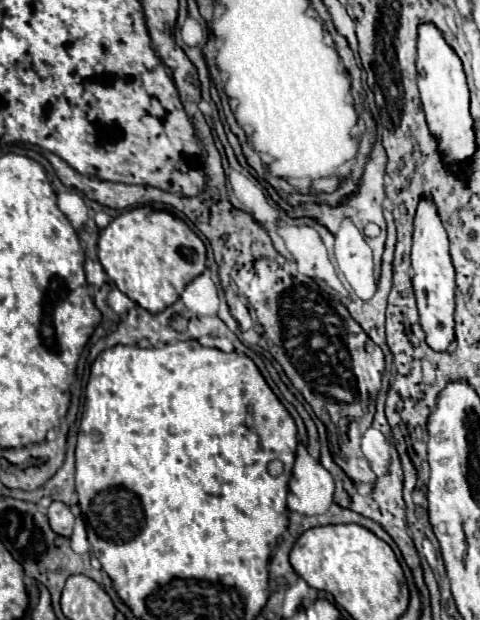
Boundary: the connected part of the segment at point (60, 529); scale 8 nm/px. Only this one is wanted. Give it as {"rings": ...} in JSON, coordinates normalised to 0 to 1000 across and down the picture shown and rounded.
{"rings":[[[108,810],[100,819],[100,839],[104,839],[104,852],[125,861],[125,865],[146,865],[150,852],[154,852],[154,829],[146,826],[146,819],[129,810]]]}

